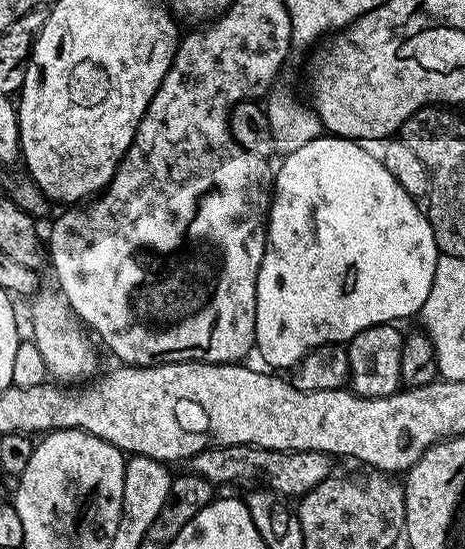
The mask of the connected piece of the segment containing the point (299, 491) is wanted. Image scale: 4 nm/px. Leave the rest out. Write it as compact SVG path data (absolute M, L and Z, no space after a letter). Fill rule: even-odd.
M224 446L211 447L199 454L193 455L188 465L193 474L198 474L214 485L236 481L256 481L258 485L265 485L269 490L281 496L299 497L310 489L329 478L333 474L333 456L322 451L280 451L266 450L264 447L250 446Z

